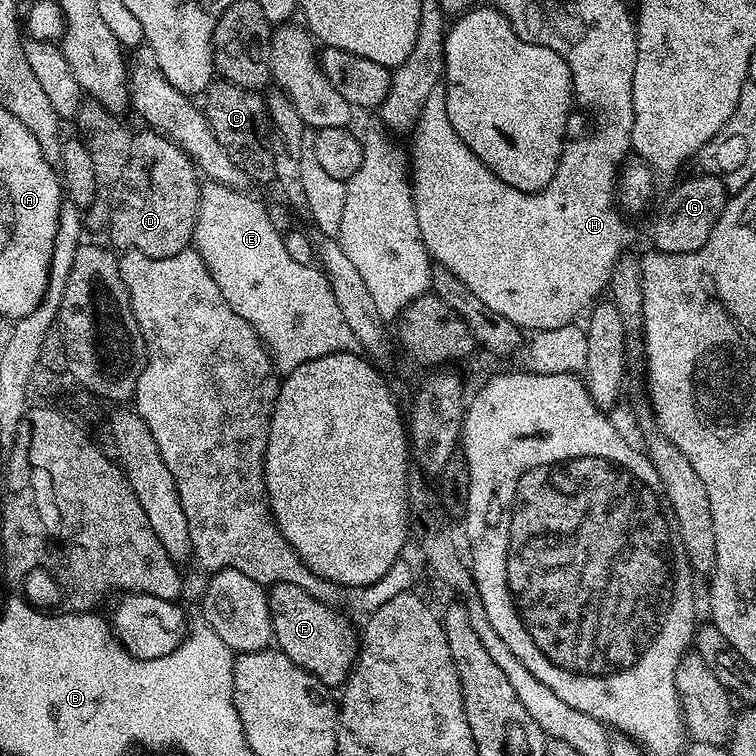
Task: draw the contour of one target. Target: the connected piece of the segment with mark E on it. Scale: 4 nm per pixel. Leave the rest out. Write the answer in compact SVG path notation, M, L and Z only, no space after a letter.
M208 180L199 187L200 203L191 243L206 262L214 282L218 282L222 298L226 298L234 314L250 322L250 326L264 341L277 373L290 373L314 358L353 351L356 339L350 326L346 326L346 318L342 318L342 310L338 310L338 302L334 302L327 276L322 274L319 267L294 262L294 258L290 258L287 243L282 236L280 240L280 232L271 214L264 209L263 202L246 196L240 188L231 188L217 180Z

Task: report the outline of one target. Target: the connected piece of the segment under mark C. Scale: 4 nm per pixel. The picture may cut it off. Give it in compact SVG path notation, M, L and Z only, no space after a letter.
M213 79L208 91L203 93L202 111L208 119L210 130L226 150L230 162L238 166L238 170L245 177L252 180L275 181L275 158L270 143L270 125L265 111L265 97L247 88L239 88L229 80Z

